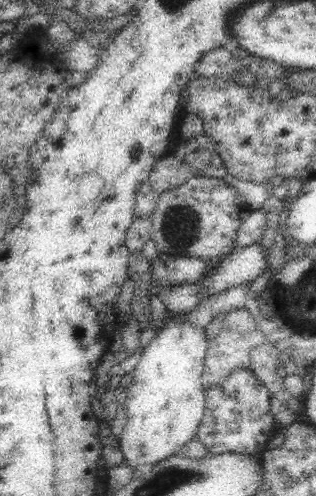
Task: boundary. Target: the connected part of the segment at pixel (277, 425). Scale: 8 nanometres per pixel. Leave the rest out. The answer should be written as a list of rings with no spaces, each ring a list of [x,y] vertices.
[[[238,368],[224,376],[224,382],[205,388],[204,416],[198,428],[198,438],[208,446],[211,454],[242,452],[260,454],[280,436],[284,419],[276,408],[267,387],[255,376],[254,371]]]

